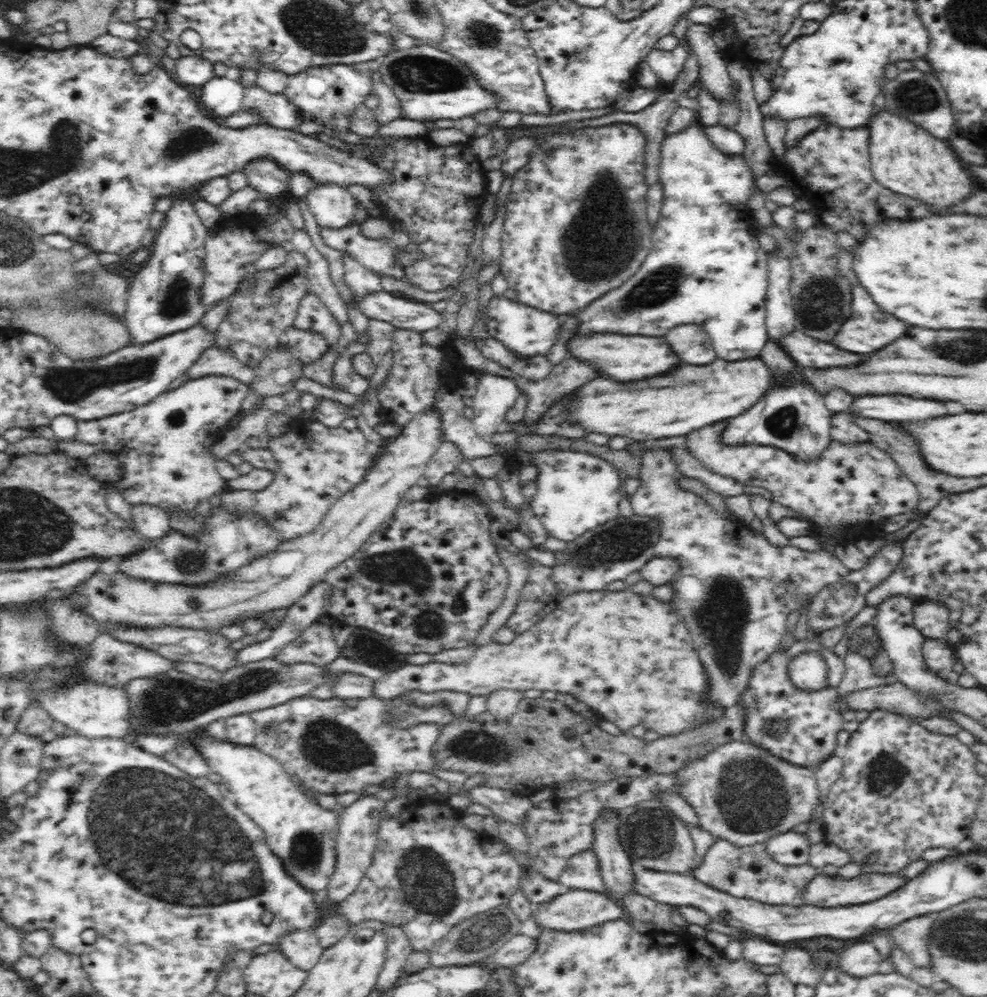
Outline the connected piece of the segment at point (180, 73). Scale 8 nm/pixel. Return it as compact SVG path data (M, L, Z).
M181 56L175 60L175 68L172 71L178 84L190 84L190 86L203 86L210 79L215 78L213 62L201 56Z

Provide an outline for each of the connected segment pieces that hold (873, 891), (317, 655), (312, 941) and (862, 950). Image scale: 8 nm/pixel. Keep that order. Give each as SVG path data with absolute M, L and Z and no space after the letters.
M818 871L816 876L804 886L802 890L802 901L806 905L814 905L822 908L834 908L838 906L852 906L866 904L866 902L874 902L894 890L898 890L900 886L904 886L904 882L908 879L906 877L900 877L896 874L860 874L857 877L851 879L844 879L841 876L830 877L829 875L823 875Z
M308 626L292 644L285 644L274 656L278 662L294 664L311 662L326 666L341 656L341 647L334 641L328 626Z
M314 929L290 930L280 938L281 952L284 953L294 966L302 970L310 970L318 964L325 948L319 945Z
M860 942L840 954L840 962L837 962L836 967L856 980L864 980L865 977L878 975L878 966L882 961L874 945L870 942Z

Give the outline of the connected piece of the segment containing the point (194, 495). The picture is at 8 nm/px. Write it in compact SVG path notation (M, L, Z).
M210 375L188 380L177 389L162 392L152 402L138 406L128 412L120 412L112 416L105 416L98 420L78 420L77 433L74 438L88 444L105 444L104 450L122 464L122 479L110 487L118 490L126 502L134 504L149 504L157 506L167 513L170 510L179 510L192 514L196 506L202 500L212 498L214 494L222 493L224 479L216 472L216 462L212 460L208 448L214 441L214 432L225 430L229 421L242 410L242 402L250 395L250 388L247 384L235 378Z

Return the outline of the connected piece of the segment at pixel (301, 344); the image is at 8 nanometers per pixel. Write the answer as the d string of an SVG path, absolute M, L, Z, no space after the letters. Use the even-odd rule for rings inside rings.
M293 326L285 330L282 340L288 344L291 356L303 366L320 360L331 348L321 334Z

